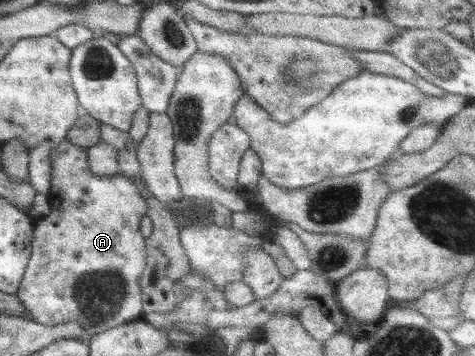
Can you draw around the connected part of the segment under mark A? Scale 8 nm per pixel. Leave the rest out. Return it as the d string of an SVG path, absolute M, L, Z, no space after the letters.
M64 138L58 146L51 151L52 173L50 189L47 194L50 201L51 212L45 216L38 216L34 222L34 237L32 240L32 253L25 267L23 278L21 279L16 295L25 307L28 318L33 322L40 322L45 326L53 326L54 324L63 324L64 322L76 322L80 327L90 335L99 334L105 329L117 328L125 323L142 319L142 301L140 294L140 278L146 267L146 239L140 232L140 220L146 215L147 203L130 178L122 174L113 175L111 177L101 177L93 174L88 163L88 149L73 144L68 138Z

